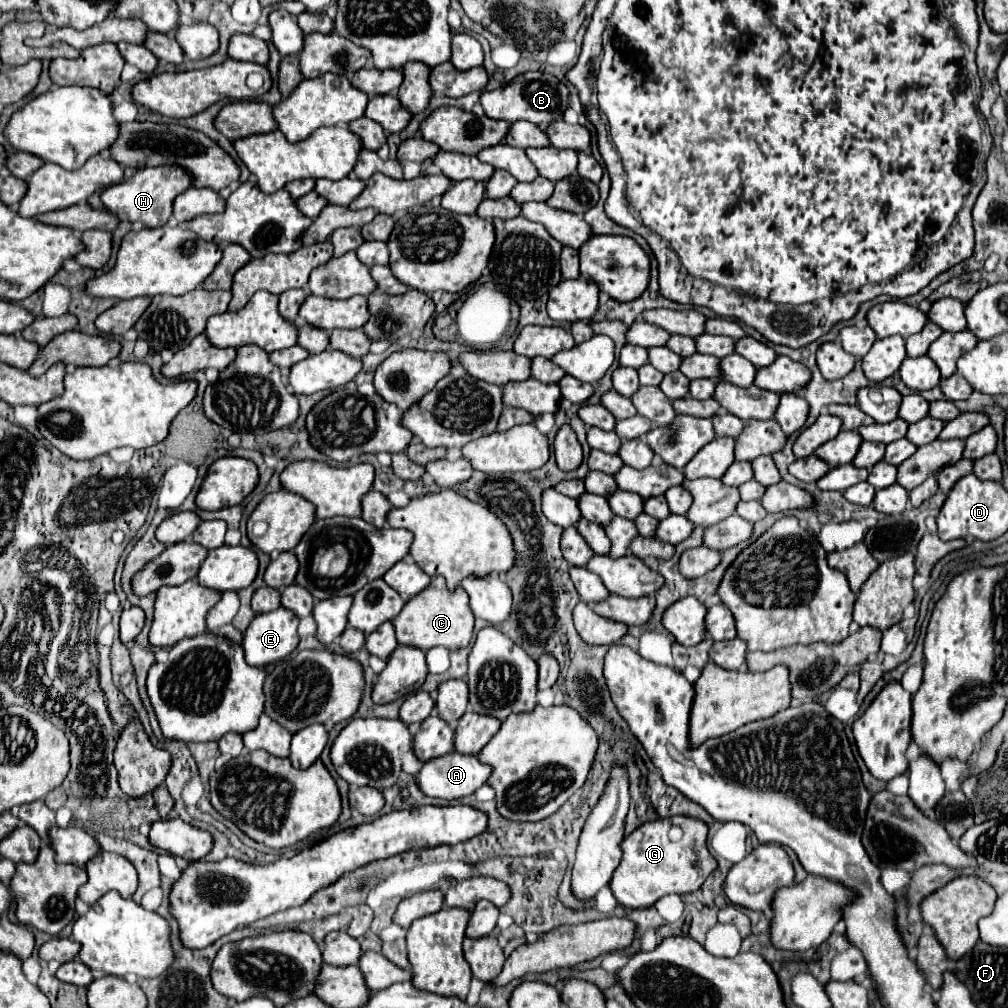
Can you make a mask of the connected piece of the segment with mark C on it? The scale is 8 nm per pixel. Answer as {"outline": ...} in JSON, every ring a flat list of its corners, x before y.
{"outline":[[434,578,432,584,424,590,424,594,414,596,406,602,404,610,392,620,396,628,396,638,400,644,408,644,420,650,430,650,434,646,444,646,448,650,468,648,474,632,474,614,468,604,468,594,464,588,456,588,456,592,448,592,444,578]]}

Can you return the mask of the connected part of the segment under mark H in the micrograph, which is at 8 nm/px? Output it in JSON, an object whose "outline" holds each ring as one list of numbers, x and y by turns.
{"outline":[[176,166,142,168,132,178,108,186,100,194,100,200,106,210,110,210,116,216,126,216,128,222,142,222,146,228,160,228,172,216,172,200,188,186,192,186,192,176,182,168]]}

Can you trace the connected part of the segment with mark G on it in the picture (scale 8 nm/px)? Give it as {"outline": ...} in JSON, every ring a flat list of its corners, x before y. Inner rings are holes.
{"outline":[[684,814,672,818,658,818,652,822,644,822,630,836,624,838,622,844,622,862,612,876,612,894,624,908,650,908,666,894,688,894,702,886,702,882,716,870,718,862,708,852,706,846,708,826],[670,826,680,826,684,836,678,842,668,838]]}

